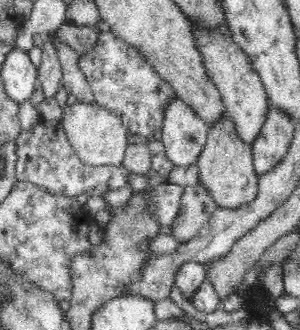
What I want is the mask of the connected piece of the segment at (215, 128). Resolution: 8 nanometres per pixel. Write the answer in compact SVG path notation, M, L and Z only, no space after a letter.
M226 112L208 127L206 142L202 147L196 164L199 170L199 182L209 192L218 207L238 208L255 199L257 180L251 145L237 135L235 124Z

